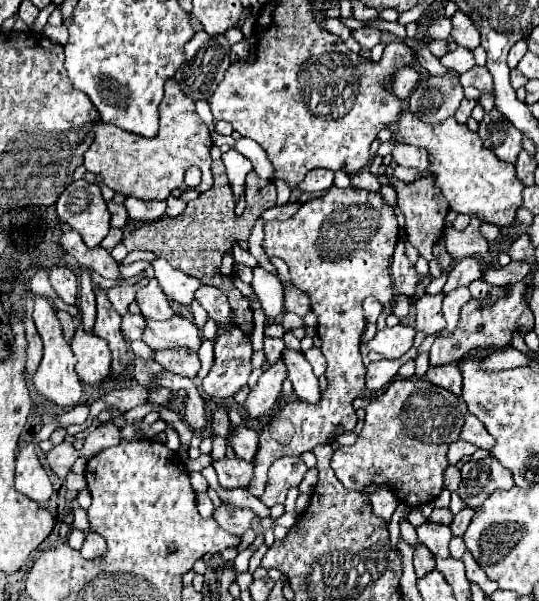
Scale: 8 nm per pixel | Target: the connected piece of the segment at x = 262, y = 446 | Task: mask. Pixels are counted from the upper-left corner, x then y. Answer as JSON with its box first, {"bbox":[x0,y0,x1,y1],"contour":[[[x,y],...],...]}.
{"bbox":[246,186,398,498],"contour":[[[332,186],[324,198],[302,204],[294,218],[286,222],[270,220],[264,226],[262,248],[266,254],[282,258],[290,268],[294,286],[310,294],[310,308],[318,316],[316,332],[322,338],[322,354],[328,362],[328,388],[322,392],[318,404],[296,404],[296,400],[288,402],[266,424],[268,426],[262,428],[258,452],[254,456],[254,478],[250,480],[250,486],[246,486],[246,490],[256,498],[264,494],[266,472],[276,458],[286,454],[300,456],[318,444],[330,444],[336,438],[338,426],[342,426],[344,432],[352,432],[358,422],[352,400],[362,394],[366,374],[366,366],[360,356],[360,336],[364,330],[362,302],[366,296],[374,296],[384,304],[394,300],[390,258],[398,242],[398,224],[392,208],[374,192],[370,192],[370,202],[350,200],[358,194],[360,192],[354,188],[342,190]]]}

